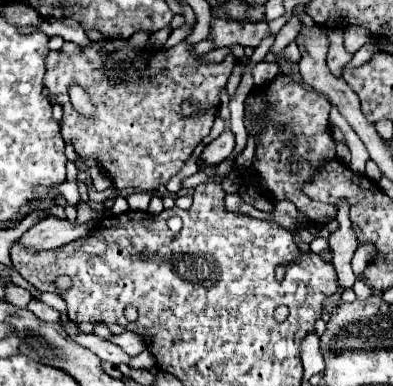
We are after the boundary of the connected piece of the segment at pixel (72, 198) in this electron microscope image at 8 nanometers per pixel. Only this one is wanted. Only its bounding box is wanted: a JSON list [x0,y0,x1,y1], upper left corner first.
[57,180,81,208]

